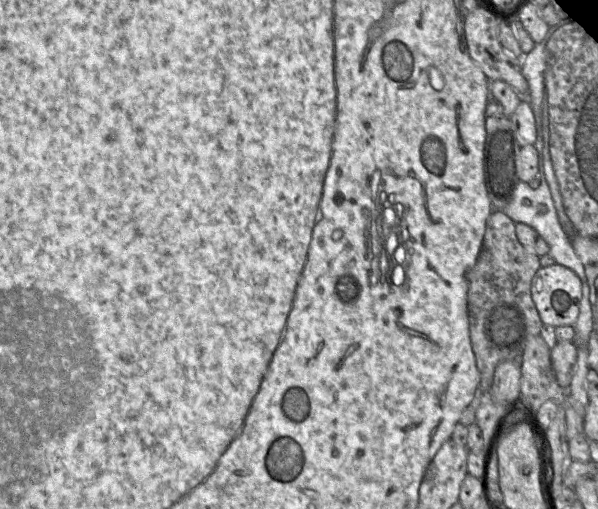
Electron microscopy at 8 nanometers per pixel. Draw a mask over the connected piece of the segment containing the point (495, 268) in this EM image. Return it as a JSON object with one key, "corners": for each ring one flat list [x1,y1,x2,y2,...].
{"corners":[[504,212,490,214,482,247,475,265,467,273,469,337,480,375,480,392,489,391,496,367,503,361,519,360,529,339,540,334,543,323,531,295,531,283,540,269,540,257,526,249,518,240,515,223]]}

